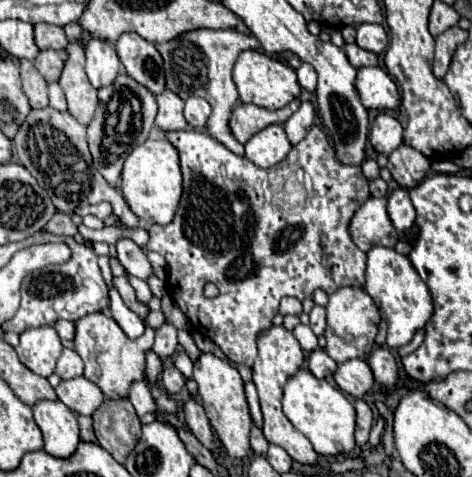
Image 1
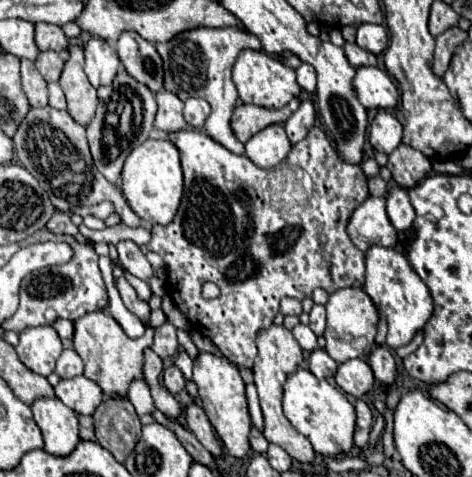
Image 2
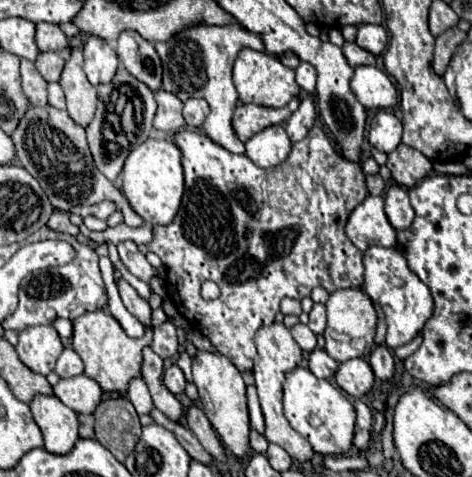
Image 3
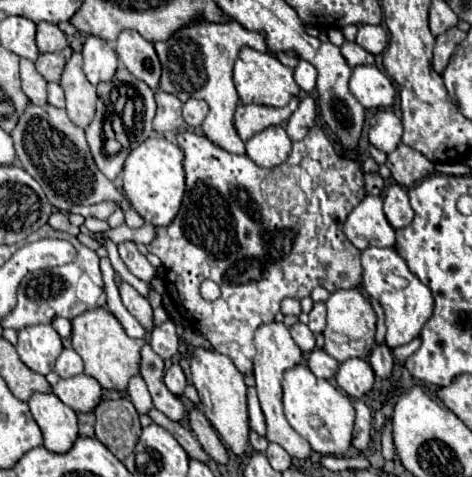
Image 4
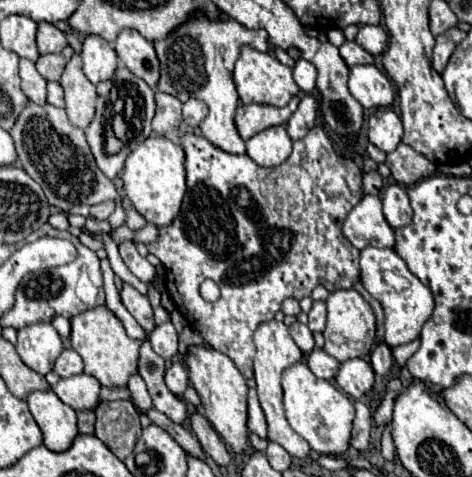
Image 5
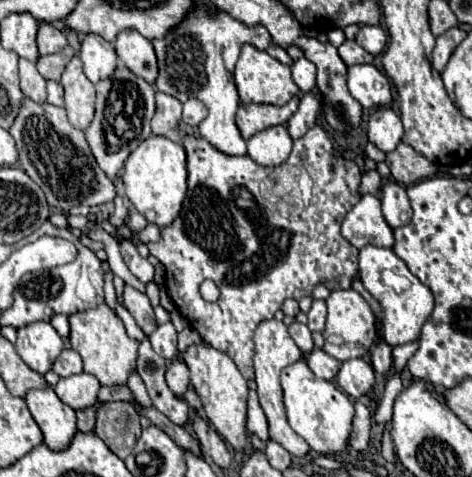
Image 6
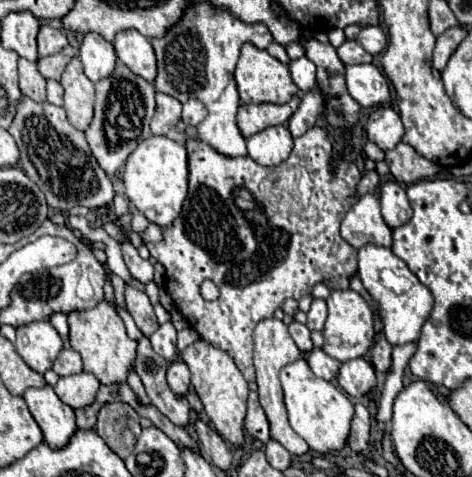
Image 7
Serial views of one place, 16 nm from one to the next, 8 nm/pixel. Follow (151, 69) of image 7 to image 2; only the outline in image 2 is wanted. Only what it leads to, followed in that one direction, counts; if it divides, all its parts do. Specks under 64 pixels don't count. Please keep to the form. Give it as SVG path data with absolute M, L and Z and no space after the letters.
M122 32L116 42L116 52L130 76L146 84L152 92L160 92L164 82L162 58L154 44L144 40L138 32Z

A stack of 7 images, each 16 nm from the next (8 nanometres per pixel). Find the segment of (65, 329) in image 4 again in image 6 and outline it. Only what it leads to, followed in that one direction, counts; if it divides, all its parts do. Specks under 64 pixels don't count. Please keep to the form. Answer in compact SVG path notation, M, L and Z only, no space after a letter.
M54 314L50 318L50 324L56 328L56 332L62 336L62 338L68 338L68 332L70 332L70 326L68 326L68 318L64 314Z

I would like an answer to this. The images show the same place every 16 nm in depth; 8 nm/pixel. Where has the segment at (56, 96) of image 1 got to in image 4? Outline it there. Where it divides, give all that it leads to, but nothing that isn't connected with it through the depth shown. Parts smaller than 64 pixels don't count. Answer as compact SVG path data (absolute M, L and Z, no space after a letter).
M48 82L48 104L56 108L64 108L64 92L58 82Z

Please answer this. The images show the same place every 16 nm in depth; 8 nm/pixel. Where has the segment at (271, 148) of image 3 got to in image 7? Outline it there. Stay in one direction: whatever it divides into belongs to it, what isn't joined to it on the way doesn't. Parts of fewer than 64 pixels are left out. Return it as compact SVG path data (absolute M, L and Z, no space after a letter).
M270 126L248 138L248 156L262 166L278 166L292 152L294 138L286 126Z

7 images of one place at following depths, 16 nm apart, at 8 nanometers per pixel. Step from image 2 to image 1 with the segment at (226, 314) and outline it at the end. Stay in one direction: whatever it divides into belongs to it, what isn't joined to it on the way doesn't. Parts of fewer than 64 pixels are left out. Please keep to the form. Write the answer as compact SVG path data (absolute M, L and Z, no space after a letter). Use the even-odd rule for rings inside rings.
M314 126L308 132L308 136L290 150L286 160L282 160L278 166L266 168L266 170L252 164L246 156L238 156L238 154L228 152L228 148L224 148L218 140L212 140L212 136L208 136L202 130L194 132L192 128L188 128L188 130L168 132L166 136L176 146L176 150L180 152L184 192L182 192L182 200L180 200L180 206L178 206L178 212L176 212L174 220L166 226L160 226L160 224L150 226L150 242L148 242L146 248L152 250L152 252L158 252L166 260L166 264L168 264L168 280L166 280L168 294L172 296L176 306L186 314L192 328L198 330L200 334L208 336L232 362L238 362L238 364L244 364L244 366L253 366L256 352L258 352L256 350L256 336L260 332L264 332L264 328L272 326L272 318L278 314L278 304L284 296L294 296L298 300L304 300L304 298L310 298L316 288L322 288L328 294L332 294L332 292L336 292L338 288L344 288L344 286L362 286L364 284L364 268L366 268L364 256L366 254L360 252L356 248L356 244L352 244L352 238L348 236L348 220L352 218L352 212L356 212L356 208L360 204L364 204L364 200L368 200L368 196L370 196L368 180L364 178L360 166L348 166L348 164L342 164L336 158L334 148L328 144L326 134L318 126ZM206 282L214 282L218 286L218 290L220 290L218 298L204 298L202 288L204 288Z

